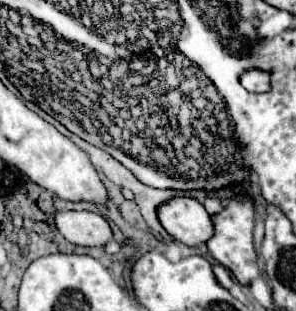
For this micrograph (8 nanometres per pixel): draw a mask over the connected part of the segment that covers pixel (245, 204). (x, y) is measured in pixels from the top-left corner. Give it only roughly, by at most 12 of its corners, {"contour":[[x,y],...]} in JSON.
{"contour":[[222,200],[208,252],[240,284],[258,276],[254,200]]}

